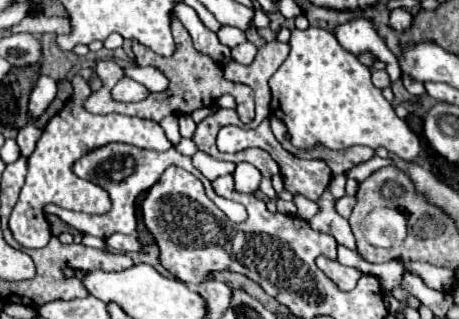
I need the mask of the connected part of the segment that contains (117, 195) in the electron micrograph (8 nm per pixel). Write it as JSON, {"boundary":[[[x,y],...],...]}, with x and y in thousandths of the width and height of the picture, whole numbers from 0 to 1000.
{"boundary":[[[237,448],[237,455],[224,455],[190,486],[181,486],[163,517],[159,517],[159,542],[176,561],[190,561],[190,567],[203,567],[207,580],[224,586],[233,605],[237,605],[237,624],[242,624],[242,655],[224,674],[190,674],[190,668],[163,668],[163,661],[150,661],[150,655],[137,655],[137,649],[124,649],[124,643],[98,643],[98,668],[115,668],[124,680],[133,680],[142,699],[150,699],[155,712],[172,718],[181,737],[211,737],[220,749],[233,749],[242,743],[246,730],[294,730],[298,724],[298,680],[294,680],[294,630],[303,624],[303,611],[312,599],[320,599],[325,586],[333,586],[346,555],[355,549],[355,536],[368,524],[368,517],[386,517],[412,542],[420,542],[442,580],[447,580],[447,605],[451,618],[503,687],[503,693],[534,693],[538,668],[534,668],[534,649],[525,636],[512,636],[512,630],[499,630],[499,624],[486,624],[477,618],[455,561],[442,555],[416,511],[416,492],[403,492],[394,480],[386,480],[377,461],[368,473],[355,473],[355,480],[342,480],[342,473],[325,473],[325,467],[303,467],[303,461],[290,461],[290,455],[272,455],[272,448]]]}

